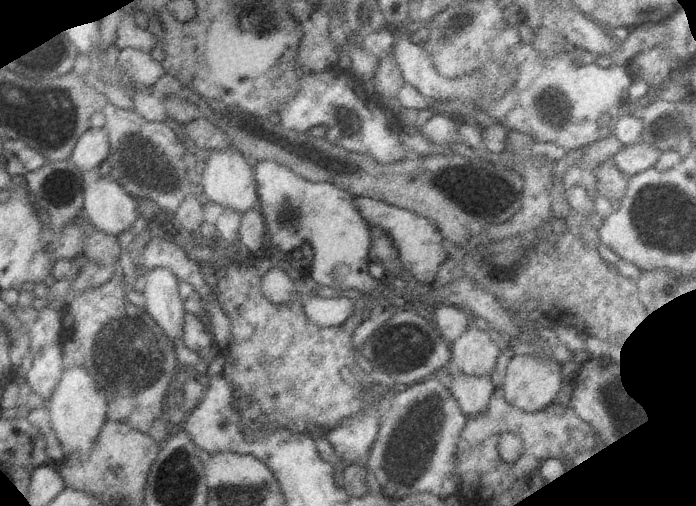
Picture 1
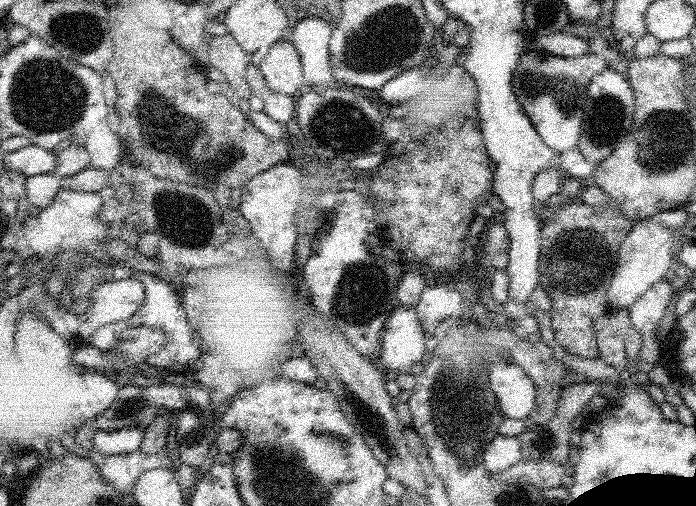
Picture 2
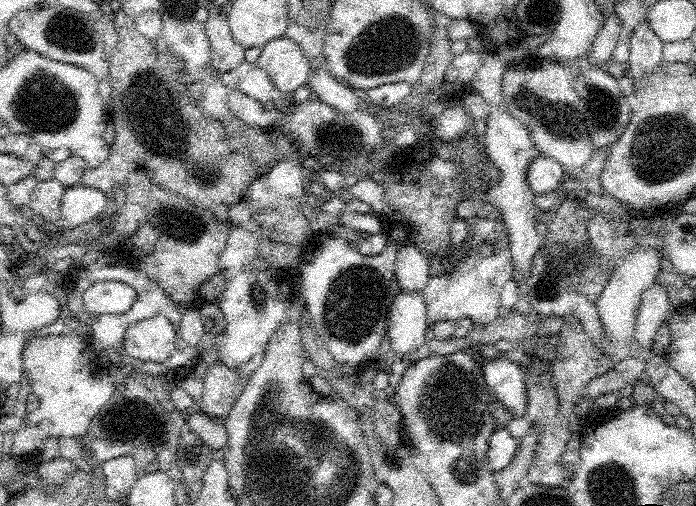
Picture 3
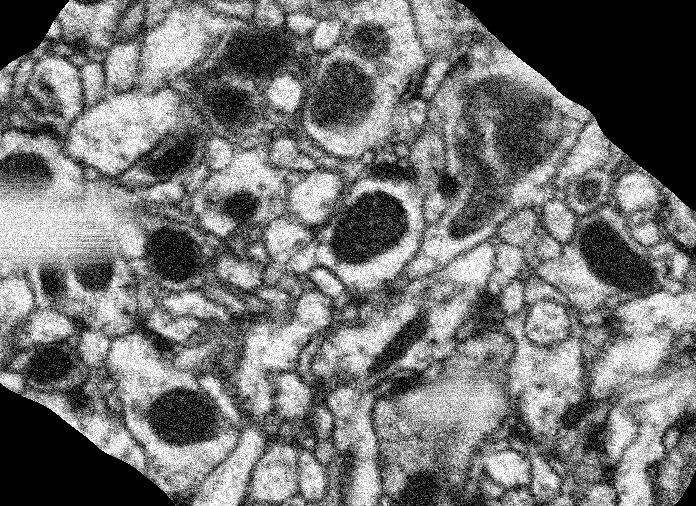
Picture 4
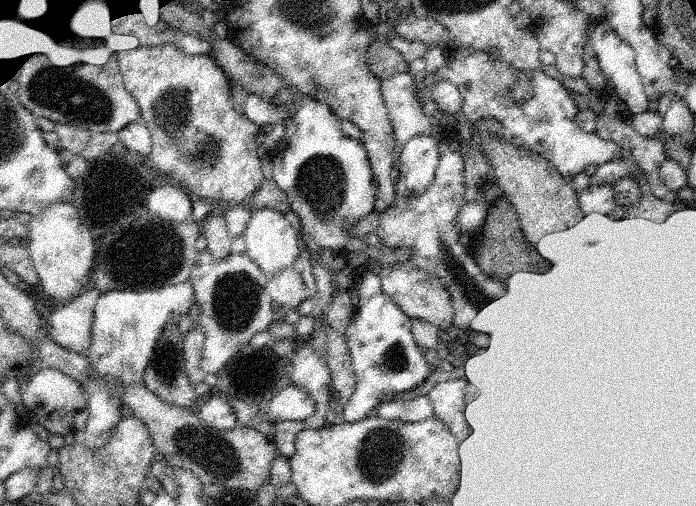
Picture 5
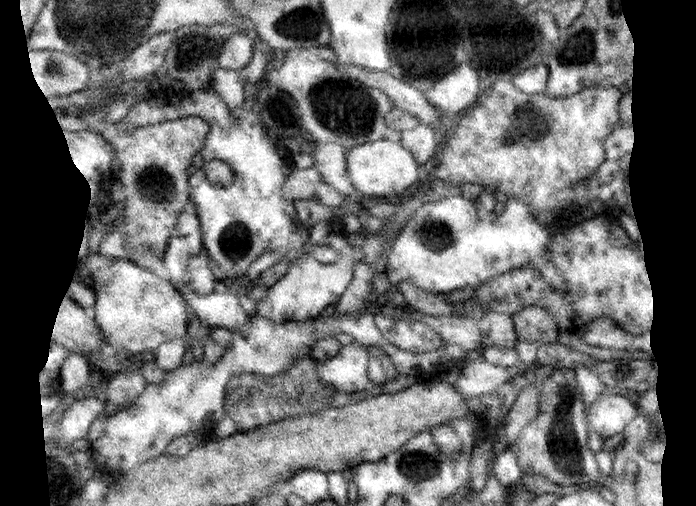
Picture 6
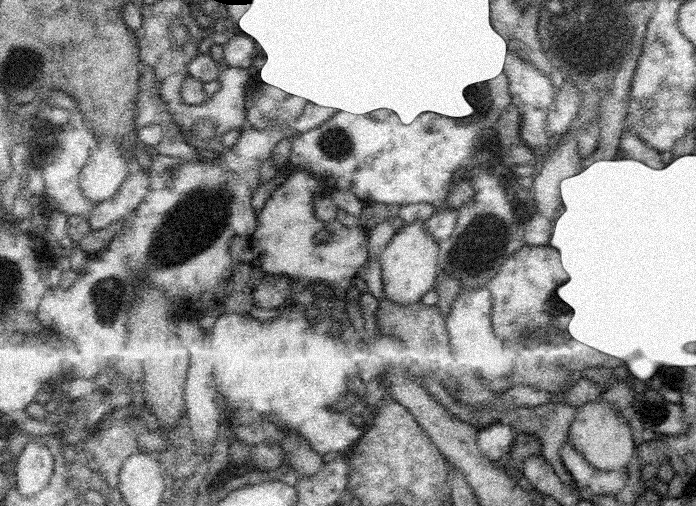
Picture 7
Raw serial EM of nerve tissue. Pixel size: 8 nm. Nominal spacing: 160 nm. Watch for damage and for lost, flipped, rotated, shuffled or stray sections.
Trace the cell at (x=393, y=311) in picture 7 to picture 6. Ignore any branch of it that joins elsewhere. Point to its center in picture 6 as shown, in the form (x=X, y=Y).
(x=422, y=141)

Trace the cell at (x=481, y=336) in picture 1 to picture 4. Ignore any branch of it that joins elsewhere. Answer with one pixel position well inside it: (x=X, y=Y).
(x=274, y=479)

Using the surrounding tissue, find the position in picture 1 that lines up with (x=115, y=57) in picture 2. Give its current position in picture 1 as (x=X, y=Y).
(x=628, y=280)

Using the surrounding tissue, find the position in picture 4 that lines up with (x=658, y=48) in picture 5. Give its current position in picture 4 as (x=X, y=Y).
(x=665, y=447)

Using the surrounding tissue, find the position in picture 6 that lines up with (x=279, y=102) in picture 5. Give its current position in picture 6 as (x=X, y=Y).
(x=518, y=221)

